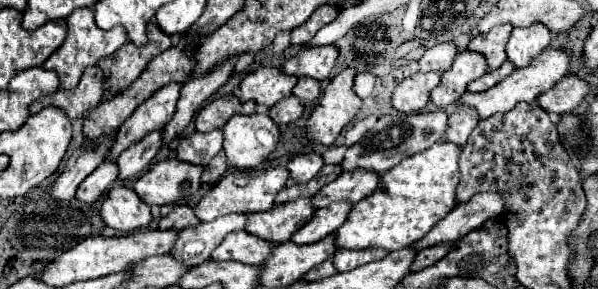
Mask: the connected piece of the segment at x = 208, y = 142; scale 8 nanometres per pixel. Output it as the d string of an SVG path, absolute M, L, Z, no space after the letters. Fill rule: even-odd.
M213 130L207 134L193 132L191 136L179 140L177 160L197 164L197 166L207 166L209 160L221 152L221 142L223 142L221 130Z

